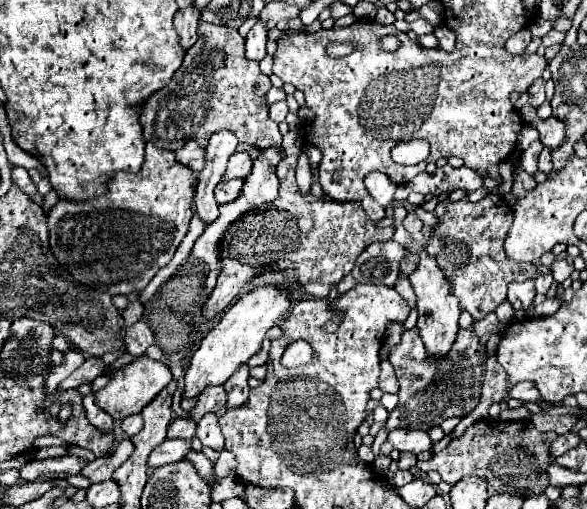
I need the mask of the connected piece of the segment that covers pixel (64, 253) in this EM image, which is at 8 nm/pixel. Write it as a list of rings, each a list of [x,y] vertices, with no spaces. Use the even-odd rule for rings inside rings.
[[[151,141],[146,142],[144,165],[138,173],[116,171],[106,183],[106,193],[86,201],[66,201],[60,199],[48,211],[48,231],[50,249],[58,263],[74,275],[76,281],[92,285],[94,289],[108,291],[110,295],[128,295],[132,291],[142,291],[150,279],[170,263],[176,247],[188,231],[192,219],[192,197],[194,197],[196,175],[174,161],[174,153],[168,149],[158,149]]]

